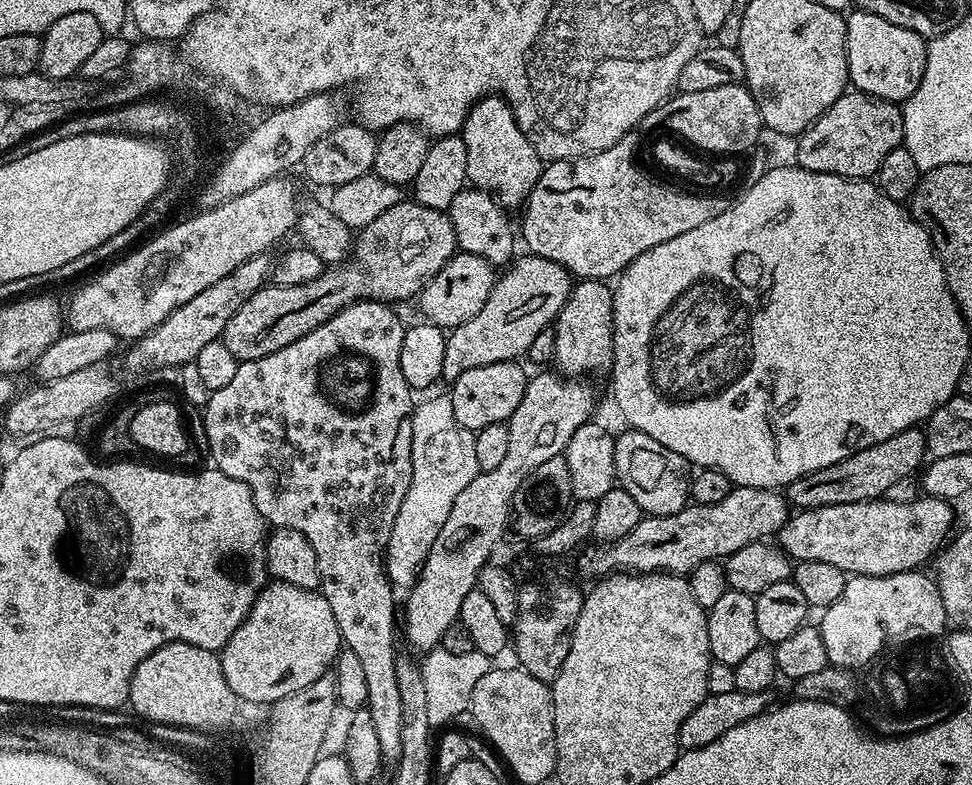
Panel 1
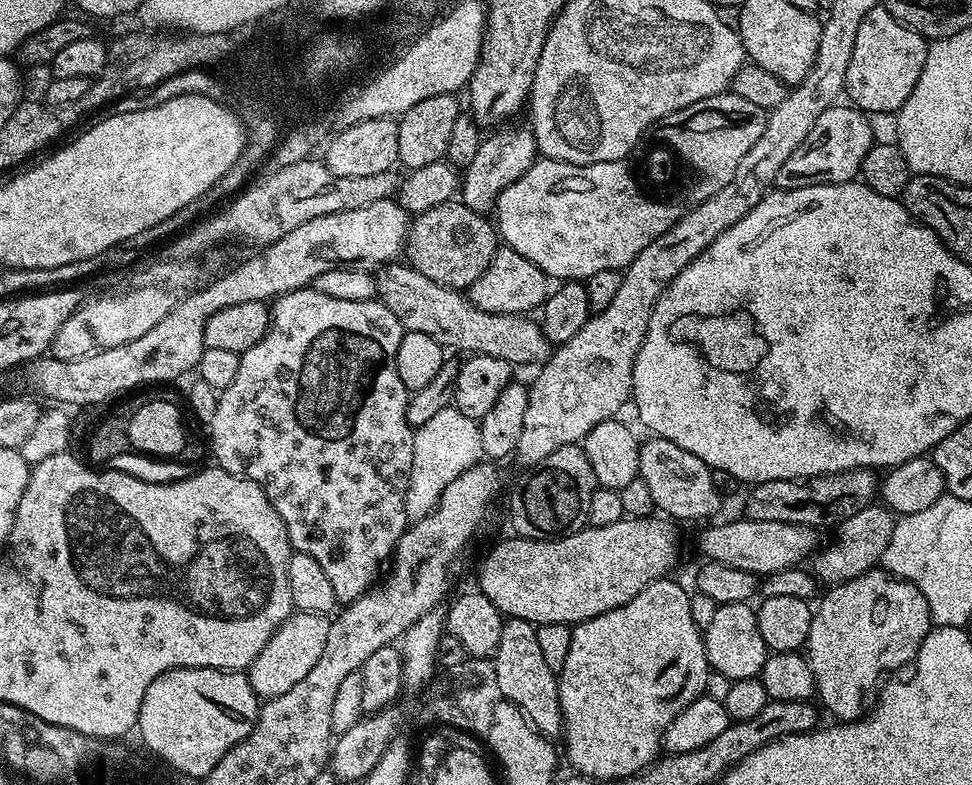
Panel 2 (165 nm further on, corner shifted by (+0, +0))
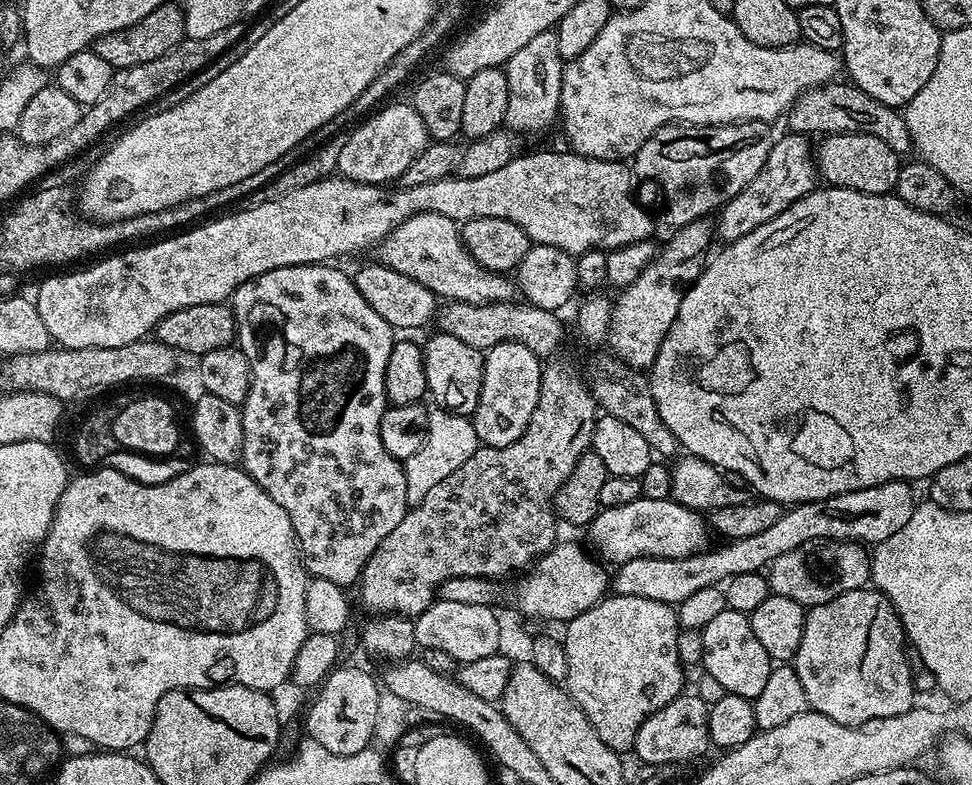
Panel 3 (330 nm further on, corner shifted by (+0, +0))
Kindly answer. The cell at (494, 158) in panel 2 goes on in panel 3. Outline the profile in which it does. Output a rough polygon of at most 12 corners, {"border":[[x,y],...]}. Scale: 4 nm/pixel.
{"border":[[555,31],[503,65],[504,124],[544,132],[560,114],[566,61]]}

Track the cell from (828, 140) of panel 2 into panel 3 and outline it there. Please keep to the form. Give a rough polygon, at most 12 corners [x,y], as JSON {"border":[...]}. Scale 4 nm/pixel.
{"border":[[777,135],[762,170],[719,209],[731,242],[816,191],[809,137]]}

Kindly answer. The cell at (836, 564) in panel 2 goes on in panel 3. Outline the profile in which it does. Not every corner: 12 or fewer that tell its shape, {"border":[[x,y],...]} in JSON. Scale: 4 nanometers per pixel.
{"border":[[811,540],[767,569],[805,609],[869,583],[869,549]]}

